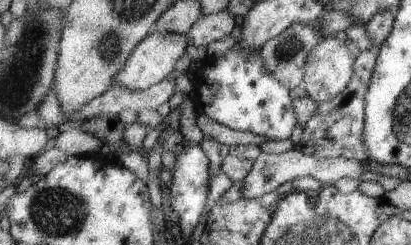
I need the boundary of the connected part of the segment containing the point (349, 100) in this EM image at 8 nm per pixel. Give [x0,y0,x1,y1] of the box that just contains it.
[297,47,381,161]

